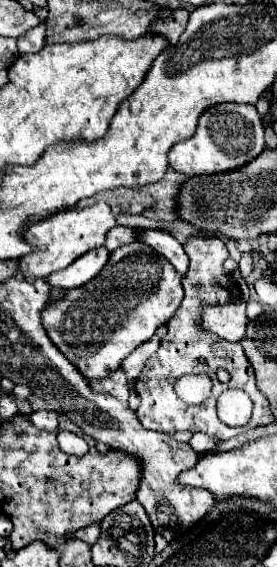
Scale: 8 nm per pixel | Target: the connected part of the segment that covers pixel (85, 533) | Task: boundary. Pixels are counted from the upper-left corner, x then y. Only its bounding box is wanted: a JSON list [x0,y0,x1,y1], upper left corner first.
[75,524,100,545]

